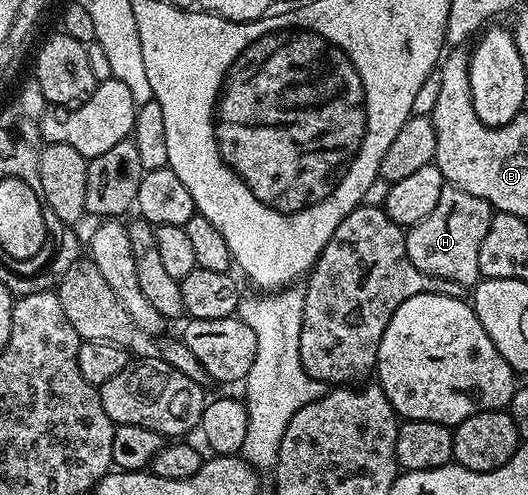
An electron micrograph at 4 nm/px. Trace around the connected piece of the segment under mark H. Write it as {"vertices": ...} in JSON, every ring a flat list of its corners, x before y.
{"vertices":[[444,185,433,212,406,231,407,259,429,276,453,280,464,288,474,287,481,278,477,255,485,232,489,232,492,213,492,206,485,200,456,186]]}

